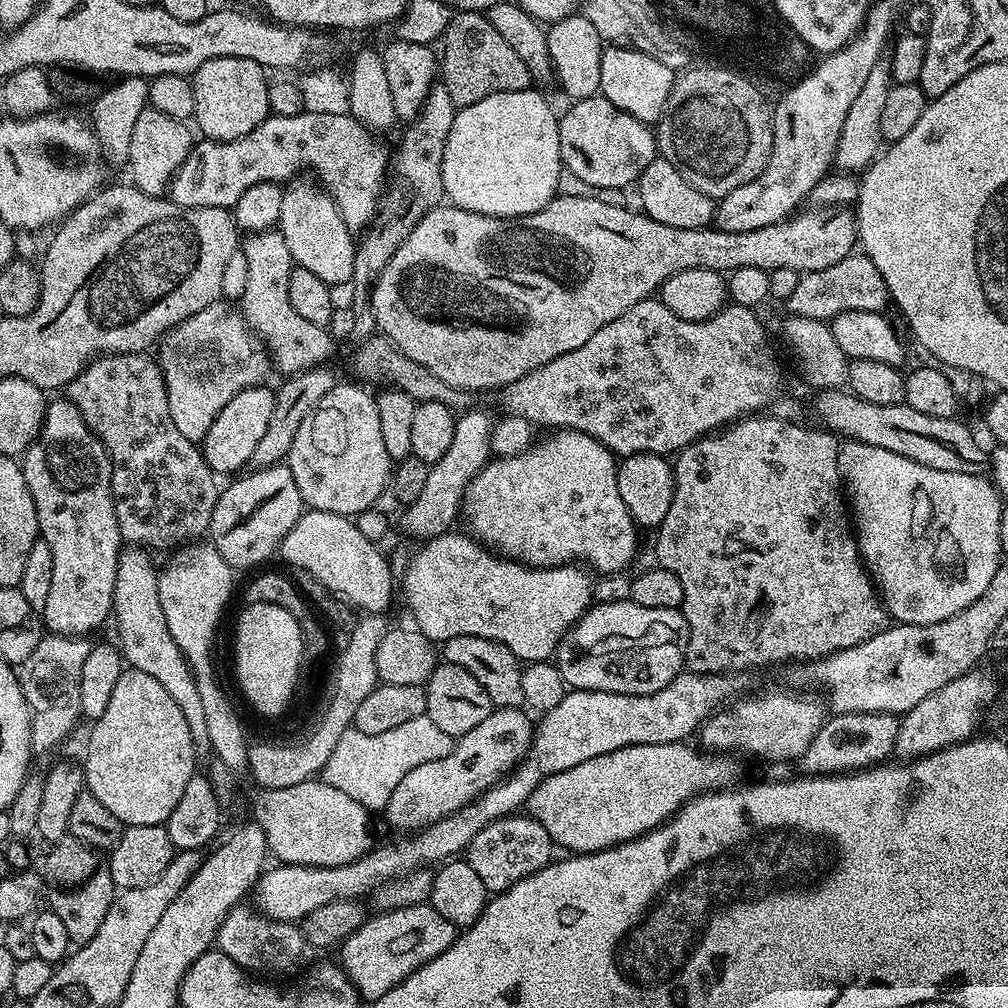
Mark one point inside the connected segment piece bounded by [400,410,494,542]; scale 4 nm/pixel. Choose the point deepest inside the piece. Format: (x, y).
(432, 514)

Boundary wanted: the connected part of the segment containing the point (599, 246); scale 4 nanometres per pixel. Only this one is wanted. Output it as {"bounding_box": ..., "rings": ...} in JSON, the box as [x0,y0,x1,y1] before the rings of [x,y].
{"bounding_box":[372,195,858,394],"rings":[[[557,195],[556,199],[551,200],[542,210],[538,210],[534,214],[516,216],[513,220],[494,218],[486,214],[474,214],[470,210],[451,206],[437,206],[429,210],[413,226],[409,236],[386,262],[385,269],[382,270],[381,276],[378,277],[373,286],[372,306],[374,318],[377,319],[376,326],[399,352],[406,354],[406,358],[418,362],[418,366],[424,366],[426,370],[430,370],[430,374],[434,374],[434,378],[442,378],[442,382],[446,382],[446,386],[460,388],[469,394],[488,392],[491,388],[499,390],[512,384],[518,378],[530,374],[530,370],[538,370],[538,366],[546,366],[546,362],[554,362],[554,358],[558,358],[562,354],[570,354],[570,350],[578,350],[578,346],[583,346],[597,330],[602,330],[602,326],[606,326],[606,322],[614,322],[614,318],[626,314],[626,310],[630,310],[630,306],[638,306],[638,302],[649,299],[660,285],[665,284],[670,277],[682,270],[705,268],[727,274],[742,266],[758,266],[767,273],[771,272],[773,268],[790,268],[803,274],[826,270],[826,266],[834,266],[838,262],[842,262],[842,258],[853,255],[858,244],[855,211],[848,206],[812,206],[809,209],[809,212],[797,211],[787,220],[770,226],[762,226],[758,230],[724,232],[715,226],[682,230],[678,226],[665,226],[662,222],[654,222],[654,218],[644,215],[643,211],[635,210],[636,212],[632,212],[631,207],[623,208],[608,200],[570,198],[561,195]]]}

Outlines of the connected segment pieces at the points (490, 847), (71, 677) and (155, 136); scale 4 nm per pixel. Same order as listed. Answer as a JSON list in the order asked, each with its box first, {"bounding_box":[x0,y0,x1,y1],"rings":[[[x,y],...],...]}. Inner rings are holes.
[{"bounding_box":[466,814,554,894],"rings":[[[509,814],[500,820],[492,820],[469,842],[466,859],[470,870],[482,878],[482,886],[490,894],[499,894],[510,890],[522,878],[540,872],[554,859],[554,845],[546,826],[527,814]]]},{"bounding_box":[18,634,92,753],"rings":[[[46,634],[38,642],[34,654],[18,666],[20,689],[32,715],[30,742],[33,753],[48,752],[56,748],[72,732],[80,714],[80,687],[82,686],[82,662],[90,654],[92,644],[79,636]]]},{"bounding_box":[126,107,194,196],"rings":[[[146,107],[138,114],[138,122],[134,126],[134,138],[130,138],[130,146],[126,157],[126,165],[132,171],[131,183],[138,190],[151,196],[164,196],[169,191],[177,170],[186,162],[194,143],[194,132],[183,120],[175,120],[152,107]]]}]

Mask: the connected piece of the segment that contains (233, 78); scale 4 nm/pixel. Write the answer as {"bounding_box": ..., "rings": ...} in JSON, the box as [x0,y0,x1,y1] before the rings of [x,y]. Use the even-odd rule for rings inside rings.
{"bounding_box":[191,58,270,140],"rings":[[[210,58],[191,77],[194,86],[195,127],[199,135],[209,140],[237,140],[270,115],[268,86],[265,69],[250,58]],[[197,124],[197,125],[196,125]]]}

